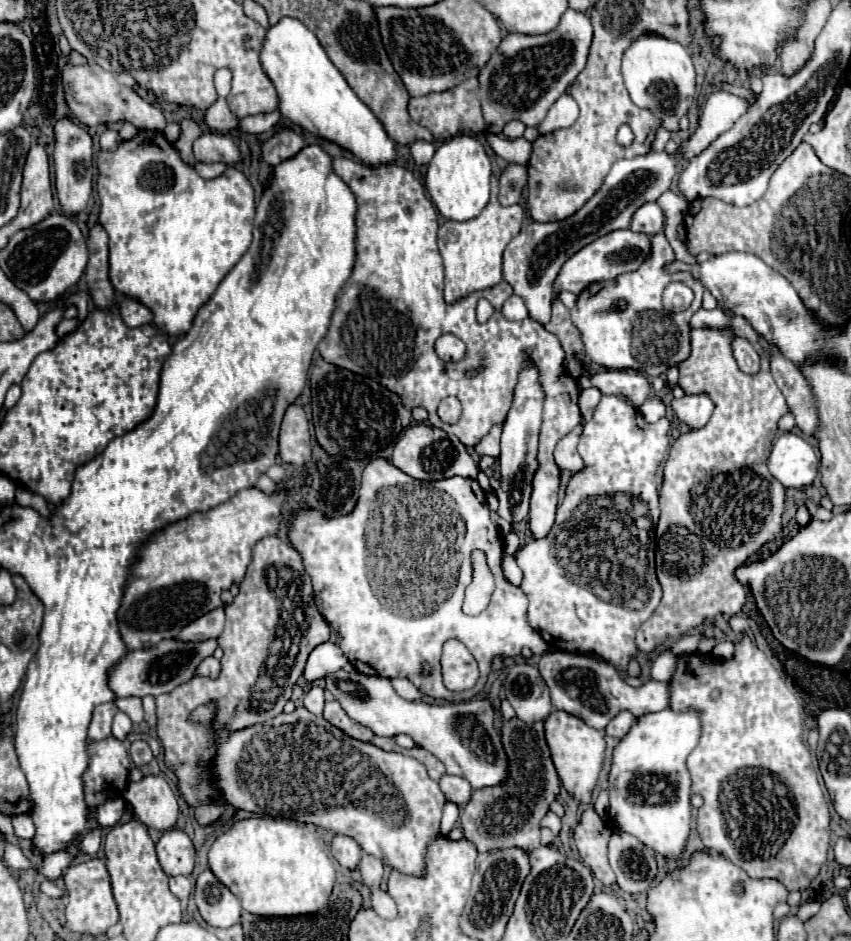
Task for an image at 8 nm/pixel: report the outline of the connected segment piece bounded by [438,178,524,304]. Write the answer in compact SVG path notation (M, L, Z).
M492 178L490 202L478 218L470 222L444 222L440 226L438 246L446 268L446 284L444 284L446 304L454 304L476 290L488 290L502 282L502 252L506 244L518 234L522 218L524 210L520 208L520 204L502 206L498 202L498 178Z

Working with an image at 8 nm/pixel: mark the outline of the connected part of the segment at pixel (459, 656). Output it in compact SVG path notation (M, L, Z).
M448 640L442 650L442 678L452 692L468 690L478 680L478 664L466 646L458 640Z

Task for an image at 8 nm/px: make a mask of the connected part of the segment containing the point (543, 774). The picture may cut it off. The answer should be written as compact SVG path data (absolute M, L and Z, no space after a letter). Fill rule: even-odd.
M512 718L502 726L502 742L510 762L510 782L472 792L470 802L460 814L464 838L472 842L478 852L490 852L496 848L522 848L532 852L540 846L538 822L550 810L548 806L558 794L560 780L558 774L554 774L542 722L526 724L520 718Z

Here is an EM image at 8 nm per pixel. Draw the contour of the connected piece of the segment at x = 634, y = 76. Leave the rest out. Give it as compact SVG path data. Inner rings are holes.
M646 32L632 40L622 58L622 76L630 98L636 106L648 108L662 120L662 126L670 132L678 130L678 120L688 112L694 100L696 74L692 58L680 42L668 40L660 34Z

